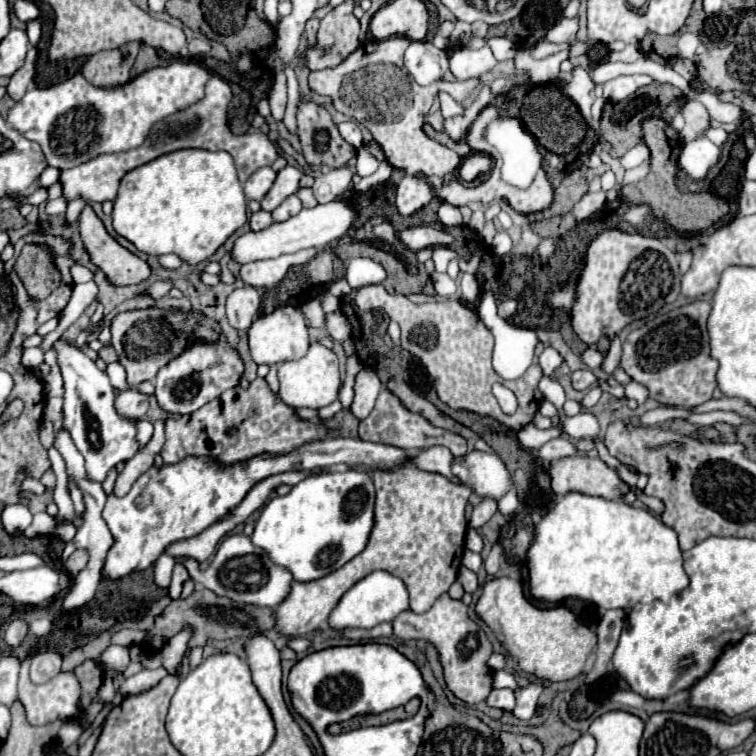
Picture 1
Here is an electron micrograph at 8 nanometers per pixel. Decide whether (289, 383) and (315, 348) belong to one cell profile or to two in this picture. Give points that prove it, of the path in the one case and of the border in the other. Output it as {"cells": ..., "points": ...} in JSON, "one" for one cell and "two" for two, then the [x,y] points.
{"cells":"one","points":[[304,367]]}

